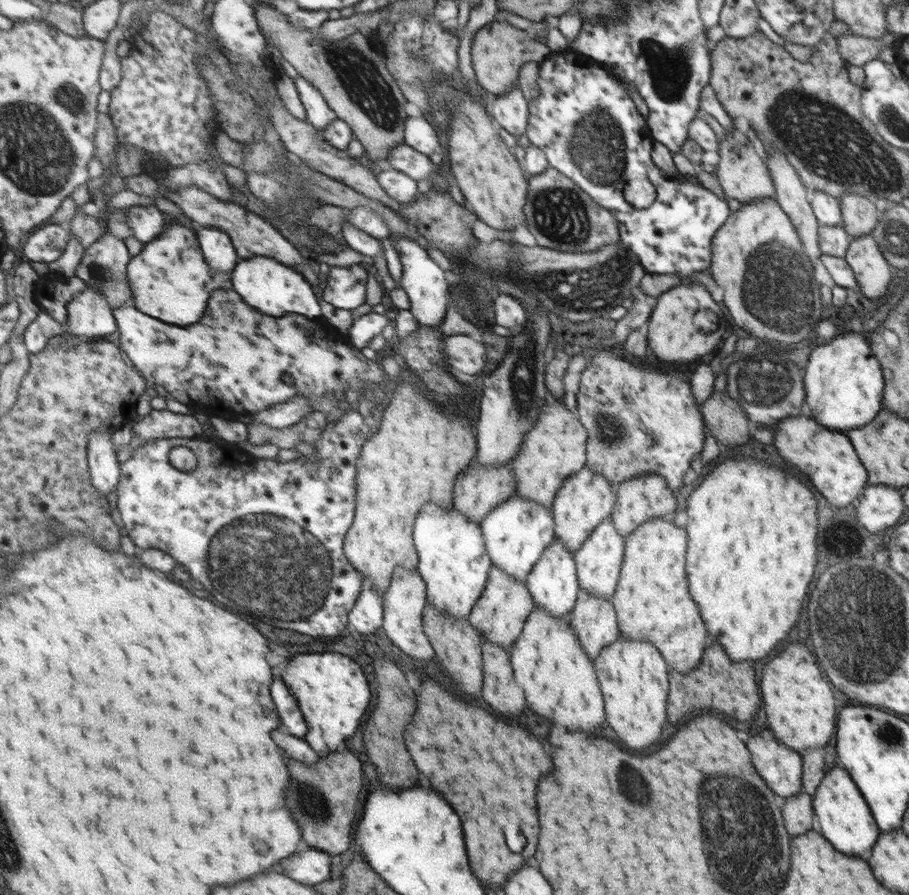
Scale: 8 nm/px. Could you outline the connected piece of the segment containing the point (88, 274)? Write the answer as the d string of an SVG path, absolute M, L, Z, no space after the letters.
M107 232L97 242L85 249L81 264L77 267L77 276L85 280L89 287L103 291L109 299L113 310L122 307L123 304L133 303L134 294L128 281L128 264L133 256L129 255L129 248L125 246L123 239L117 238Z

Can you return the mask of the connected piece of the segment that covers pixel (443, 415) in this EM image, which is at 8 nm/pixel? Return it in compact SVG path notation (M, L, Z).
M415 382L405 384L407 386L401 383L392 392L393 400L382 412L383 420L379 422L378 431L363 445L358 460L357 510L354 524L347 533L344 549L346 557L364 574L365 582L371 582L371 587L383 594L387 592L397 568L416 568L418 554L414 547L413 526L421 511L419 508L431 500L435 504L441 504L444 509L451 509L455 477L467 470L471 458L475 456L475 438L471 436L467 414L435 404L429 394L403 394L407 390L423 392L419 384L415 386Z

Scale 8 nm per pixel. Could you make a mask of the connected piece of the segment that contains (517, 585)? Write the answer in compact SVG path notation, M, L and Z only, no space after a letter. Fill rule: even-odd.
M491 564L483 590L471 607L468 620L476 629L479 629L479 632L483 633L484 639L502 649L509 650L510 644L521 632L523 623L533 607L534 601L526 583Z

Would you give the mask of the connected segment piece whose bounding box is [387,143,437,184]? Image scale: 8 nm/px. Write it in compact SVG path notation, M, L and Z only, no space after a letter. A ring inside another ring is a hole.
M403 143L390 150L390 157L387 160L388 168L403 171L415 182L429 180L437 174L437 165L431 163L427 155L413 150L410 146Z

